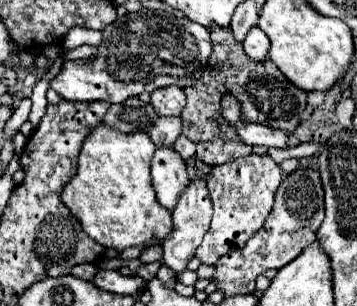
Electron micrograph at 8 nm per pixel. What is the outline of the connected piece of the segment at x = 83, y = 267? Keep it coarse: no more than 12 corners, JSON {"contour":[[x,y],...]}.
{"contour":[[79,264],[71,270],[81,280],[93,280],[97,266]]}

